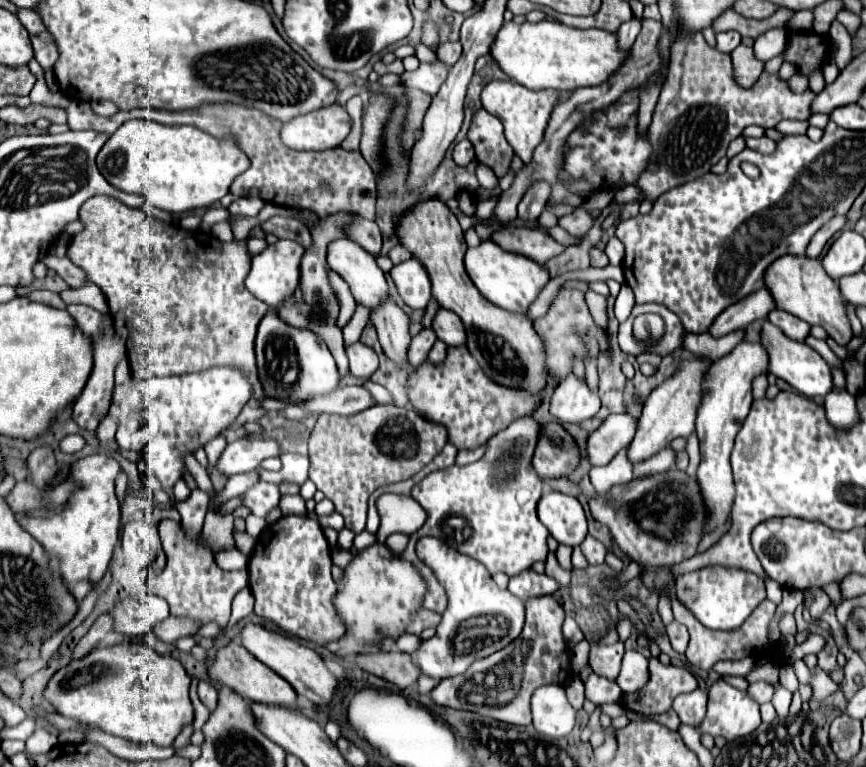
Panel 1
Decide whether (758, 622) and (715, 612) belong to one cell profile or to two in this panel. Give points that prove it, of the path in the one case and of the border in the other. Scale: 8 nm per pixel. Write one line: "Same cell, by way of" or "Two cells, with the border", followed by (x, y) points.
Two cells, with the border (678, 600), (706, 628), (733, 632), (735, 629), (740, 628), (752, 615), (758, 604), (761, 604), (766, 599)

